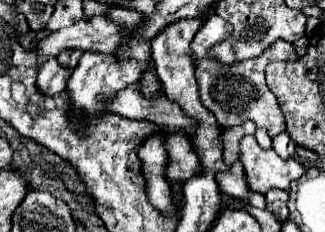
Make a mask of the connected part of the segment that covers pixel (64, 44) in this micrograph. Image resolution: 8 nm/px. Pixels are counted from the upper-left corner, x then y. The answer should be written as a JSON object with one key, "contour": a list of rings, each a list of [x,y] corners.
{"contour":[[[94,16],[92,20],[80,20],[68,28],[50,32],[36,44],[38,66],[46,64],[48,58],[56,58],[64,50],[96,50],[112,54],[116,44],[122,42],[122,30],[112,20],[104,16]]]}

